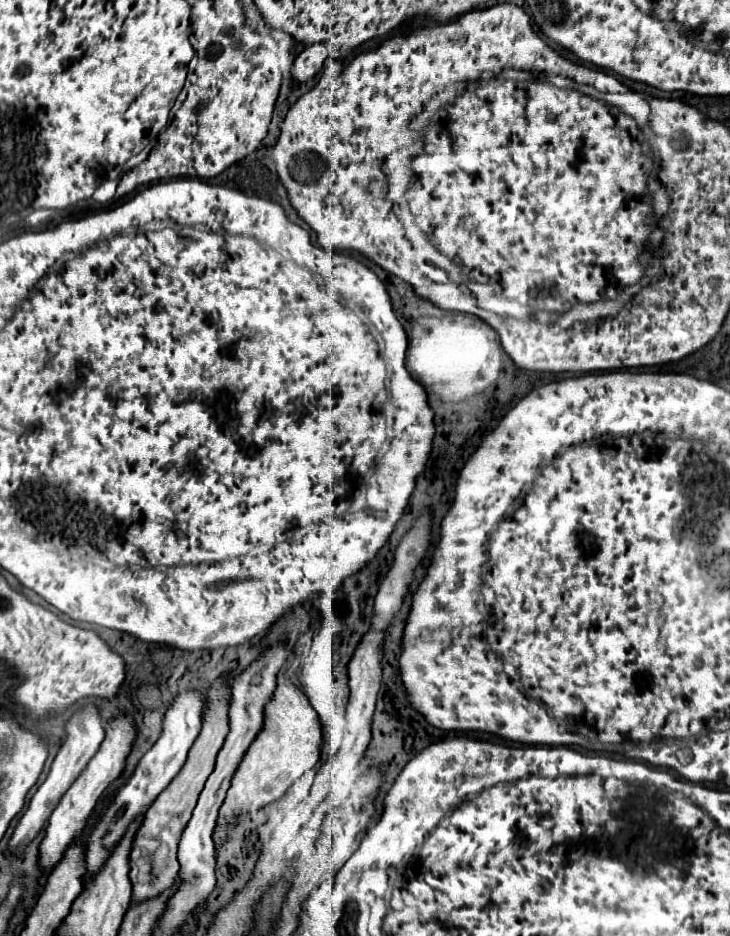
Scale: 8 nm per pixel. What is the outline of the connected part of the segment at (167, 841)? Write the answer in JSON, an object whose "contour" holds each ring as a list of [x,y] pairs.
{"contour":[[[224,682],[218,684],[218,688],[214,688],[214,692],[210,692],[210,708],[204,712],[202,732],[196,738],[196,742],[194,742],[194,746],[188,754],[188,760],[182,768],[182,774],[148,808],[140,828],[134,834],[132,850],[130,850],[130,872],[128,872],[128,878],[132,882],[132,904],[160,896],[178,878],[180,864],[178,864],[178,858],[176,858],[176,848],[178,848],[180,836],[182,836],[182,832],[188,824],[186,814],[192,816],[192,810],[198,802],[198,796],[204,788],[204,782],[208,780],[210,772],[214,770],[218,748],[222,748],[222,740],[226,738],[228,694],[230,692],[226,692]]]}

